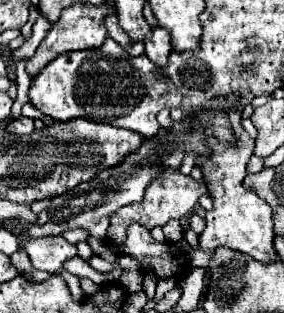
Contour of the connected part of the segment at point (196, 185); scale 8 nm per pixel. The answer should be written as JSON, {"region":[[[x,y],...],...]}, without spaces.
{"region":[[[171,170],[165,172],[159,180],[153,180],[145,192],[145,198],[137,204],[131,204],[131,208],[121,208],[113,214],[111,218],[111,226],[109,226],[109,234],[107,238],[115,242],[117,248],[121,248],[121,244],[125,242],[125,232],[129,228],[131,222],[139,222],[145,228],[155,228],[155,226],[165,226],[171,218],[181,218],[187,212],[191,212],[199,198],[209,194],[209,188],[205,188],[203,178],[201,180],[193,180],[191,176],[183,176],[179,170]]]}

